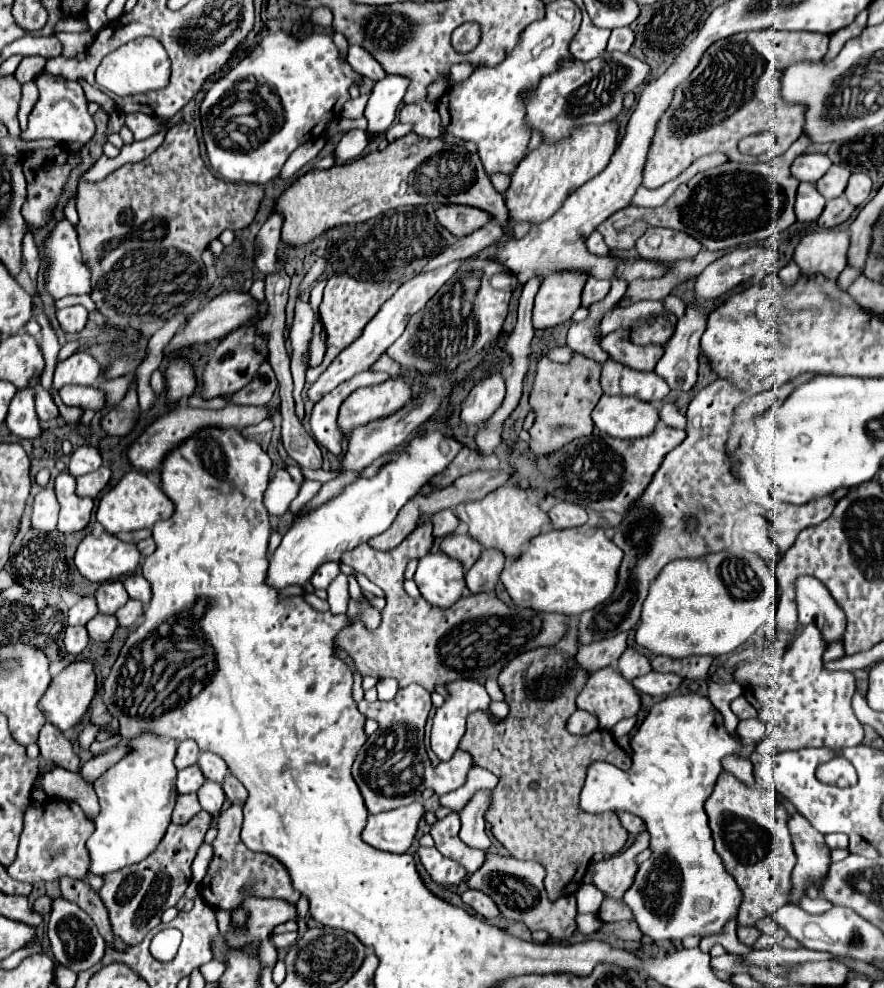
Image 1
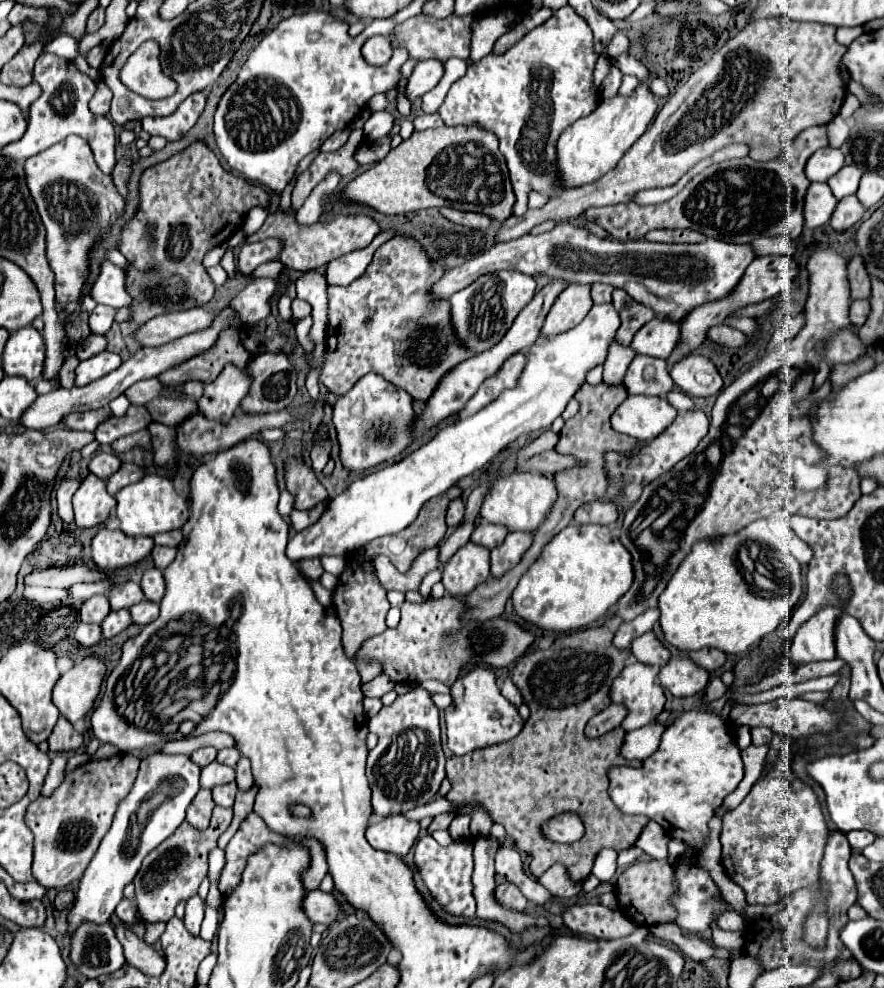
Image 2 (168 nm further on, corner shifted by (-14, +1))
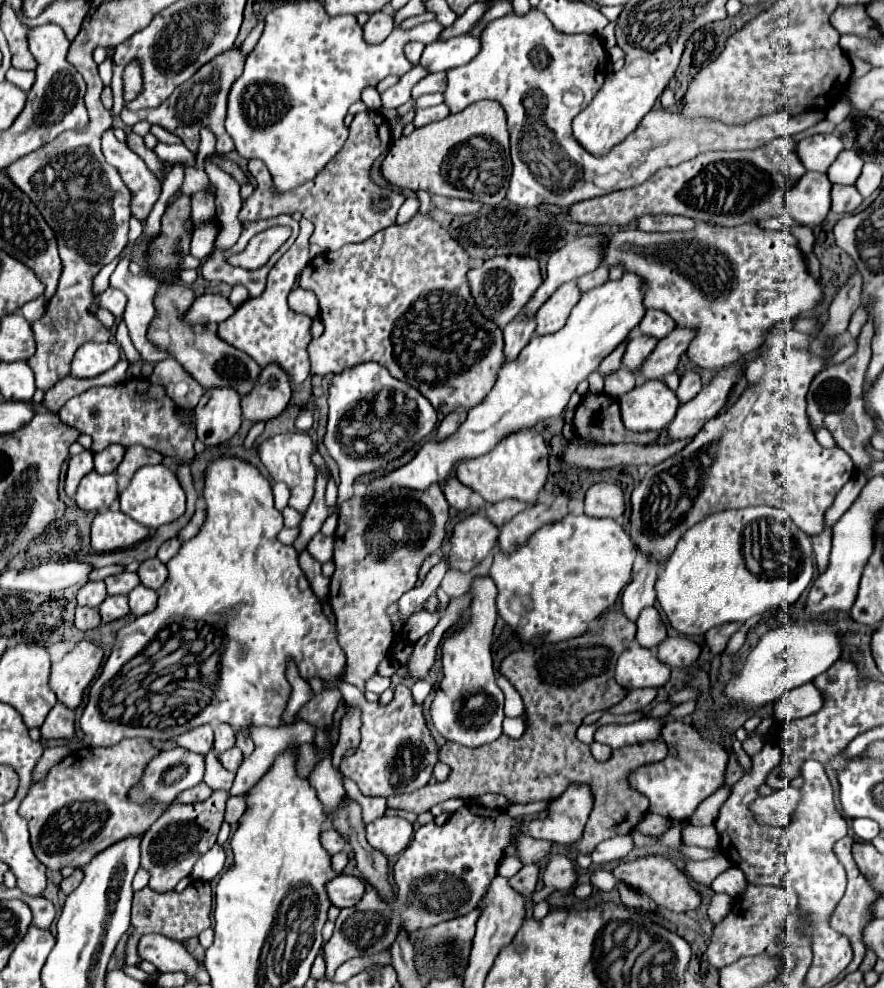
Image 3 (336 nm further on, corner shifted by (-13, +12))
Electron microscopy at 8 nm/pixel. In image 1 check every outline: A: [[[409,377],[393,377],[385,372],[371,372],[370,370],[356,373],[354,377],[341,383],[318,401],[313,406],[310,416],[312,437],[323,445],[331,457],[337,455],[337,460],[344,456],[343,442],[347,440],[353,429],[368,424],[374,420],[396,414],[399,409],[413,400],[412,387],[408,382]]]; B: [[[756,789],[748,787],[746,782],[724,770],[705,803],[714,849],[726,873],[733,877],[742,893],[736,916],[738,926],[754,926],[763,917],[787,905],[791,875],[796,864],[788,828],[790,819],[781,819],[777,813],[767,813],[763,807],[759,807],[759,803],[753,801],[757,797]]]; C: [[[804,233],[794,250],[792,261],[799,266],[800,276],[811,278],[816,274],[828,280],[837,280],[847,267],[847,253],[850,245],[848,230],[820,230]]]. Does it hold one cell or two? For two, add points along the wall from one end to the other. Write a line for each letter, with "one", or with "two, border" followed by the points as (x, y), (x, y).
A: two, border (390, 378), (377, 384), (357, 388), (340, 405), (337, 422), (338, 426), (347, 436)
B: one
C: one

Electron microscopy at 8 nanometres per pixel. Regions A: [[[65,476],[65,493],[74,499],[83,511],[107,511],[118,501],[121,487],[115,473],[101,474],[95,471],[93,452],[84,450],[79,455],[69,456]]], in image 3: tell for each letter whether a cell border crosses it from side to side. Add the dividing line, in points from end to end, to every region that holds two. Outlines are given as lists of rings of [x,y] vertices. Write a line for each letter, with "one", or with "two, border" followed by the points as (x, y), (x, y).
A: two, border (94, 470), (92, 469), (79, 481), (74, 498)

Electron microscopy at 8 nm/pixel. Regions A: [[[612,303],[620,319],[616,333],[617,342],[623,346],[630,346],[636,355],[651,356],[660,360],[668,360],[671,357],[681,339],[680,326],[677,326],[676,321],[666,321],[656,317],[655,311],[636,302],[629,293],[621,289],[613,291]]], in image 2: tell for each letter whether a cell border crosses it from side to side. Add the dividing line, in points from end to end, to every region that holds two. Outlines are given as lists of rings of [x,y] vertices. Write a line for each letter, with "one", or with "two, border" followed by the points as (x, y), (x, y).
A: two, border (655, 317), (647, 321), (631, 337), (630, 345)

